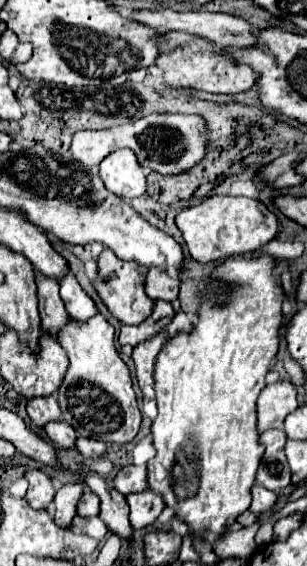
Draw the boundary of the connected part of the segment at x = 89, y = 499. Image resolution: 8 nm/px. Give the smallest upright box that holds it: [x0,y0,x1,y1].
[78,492,100,518]

